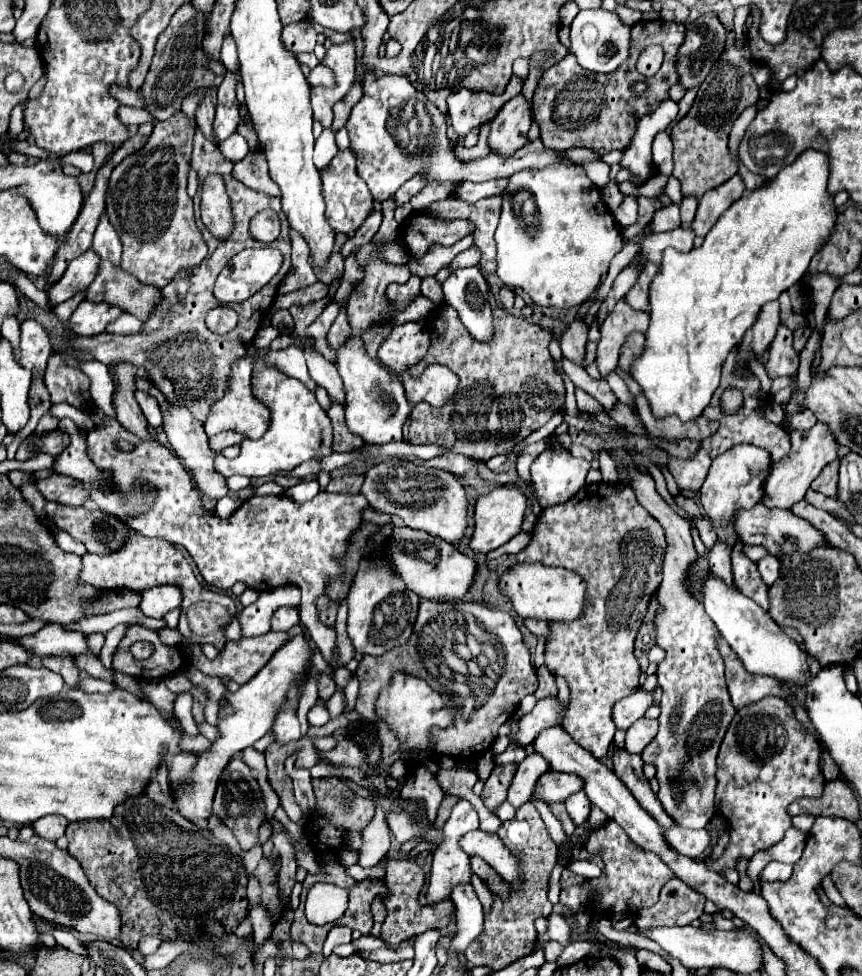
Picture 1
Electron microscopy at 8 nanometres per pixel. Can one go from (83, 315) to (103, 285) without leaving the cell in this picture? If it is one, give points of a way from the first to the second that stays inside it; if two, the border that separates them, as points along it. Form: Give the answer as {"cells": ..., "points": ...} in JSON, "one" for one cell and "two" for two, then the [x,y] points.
{"cells":"two","points":[[86,299],[89,301],[94,301],[95,303],[106,301],[108,304],[116,305],[118,308],[122,308],[122,310],[125,310],[127,313]]}

